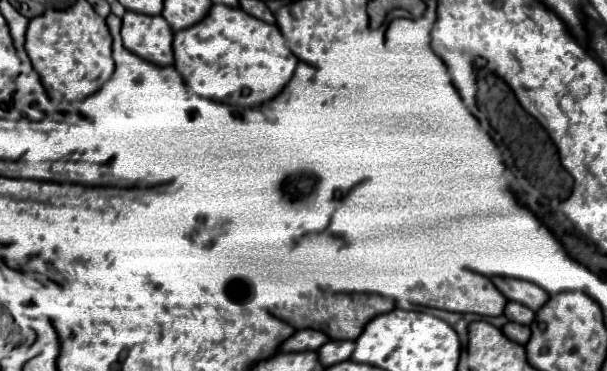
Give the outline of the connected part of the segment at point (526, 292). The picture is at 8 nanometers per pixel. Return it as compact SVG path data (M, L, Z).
M492 277L492 283L506 295L508 301L524 303L532 311L538 311L550 299L550 295L542 287L536 287L534 283L528 283L528 281L522 281L522 279Z

